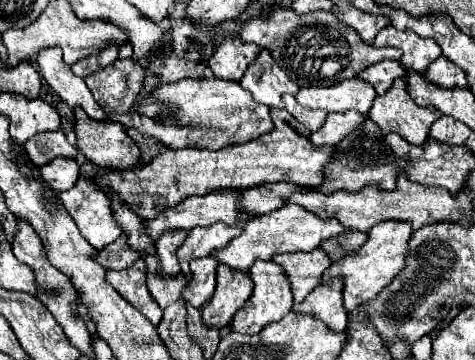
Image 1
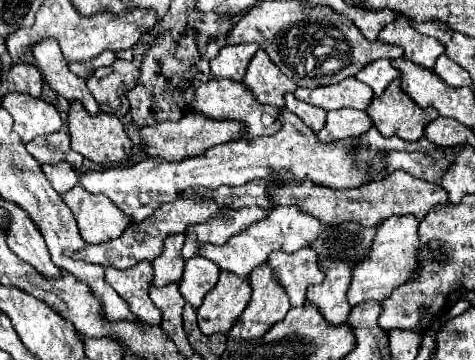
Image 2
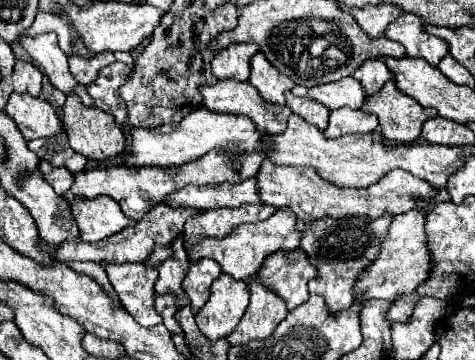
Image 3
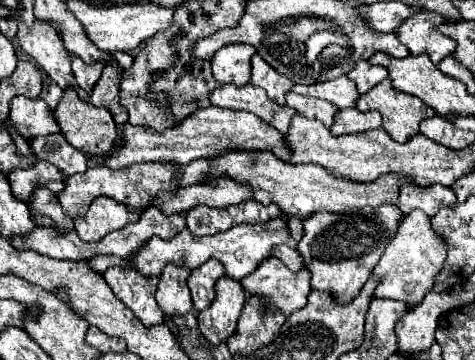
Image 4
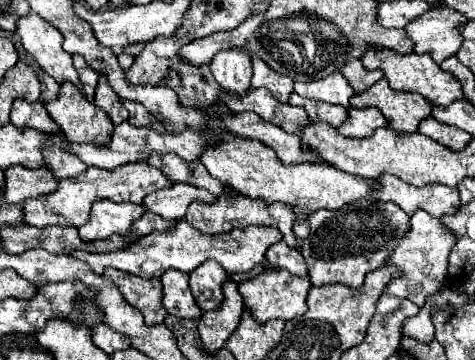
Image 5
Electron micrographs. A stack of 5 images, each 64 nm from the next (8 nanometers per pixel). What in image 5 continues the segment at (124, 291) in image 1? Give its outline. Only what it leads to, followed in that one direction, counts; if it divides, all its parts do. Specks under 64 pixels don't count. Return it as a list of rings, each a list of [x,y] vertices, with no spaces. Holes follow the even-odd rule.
[[[106,268],[104,276],[108,276],[124,294],[124,298],[134,306],[140,308],[148,326],[162,324],[166,318],[166,308],[162,306],[162,284],[160,278],[144,280],[132,276],[128,272],[120,272],[114,268]]]

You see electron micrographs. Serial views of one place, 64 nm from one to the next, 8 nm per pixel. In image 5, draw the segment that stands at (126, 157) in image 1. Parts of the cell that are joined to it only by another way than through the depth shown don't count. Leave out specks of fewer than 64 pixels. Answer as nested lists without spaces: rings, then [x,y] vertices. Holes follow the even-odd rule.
[[[64,82],[60,96],[56,96],[54,102],[44,102],[44,106],[70,142],[108,144],[114,124],[108,114],[88,102],[72,82]]]

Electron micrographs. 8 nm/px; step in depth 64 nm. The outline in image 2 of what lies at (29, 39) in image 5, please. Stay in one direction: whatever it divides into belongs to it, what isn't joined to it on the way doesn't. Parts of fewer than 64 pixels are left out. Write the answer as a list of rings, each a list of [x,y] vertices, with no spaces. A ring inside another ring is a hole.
[[[44,38],[36,42],[30,50],[36,58],[36,66],[40,68],[46,82],[52,86],[52,90],[56,90],[66,100],[80,100],[90,114],[100,112],[96,100],[86,88],[86,82],[68,70],[68,62],[64,60],[56,40]]]

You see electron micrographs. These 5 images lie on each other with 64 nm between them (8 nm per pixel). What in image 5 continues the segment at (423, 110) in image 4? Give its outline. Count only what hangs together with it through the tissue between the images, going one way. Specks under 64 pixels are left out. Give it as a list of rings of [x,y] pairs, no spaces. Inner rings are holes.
[[[382,78],[370,90],[354,94],[350,100],[352,108],[376,106],[386,116],[390,128],[396,132],[416,132],[418,124],[430,116],[430,102],[416,92],[396,92],[390,90],[388,82]]]

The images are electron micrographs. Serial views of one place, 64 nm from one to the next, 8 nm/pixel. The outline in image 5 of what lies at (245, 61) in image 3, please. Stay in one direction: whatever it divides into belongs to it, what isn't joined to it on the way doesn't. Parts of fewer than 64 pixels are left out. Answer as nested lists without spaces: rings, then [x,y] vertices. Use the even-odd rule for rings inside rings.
[[[244,50],[218,52],[210,64],[216,82],[234,96],[244,96],[250,90],[252,62]]]

